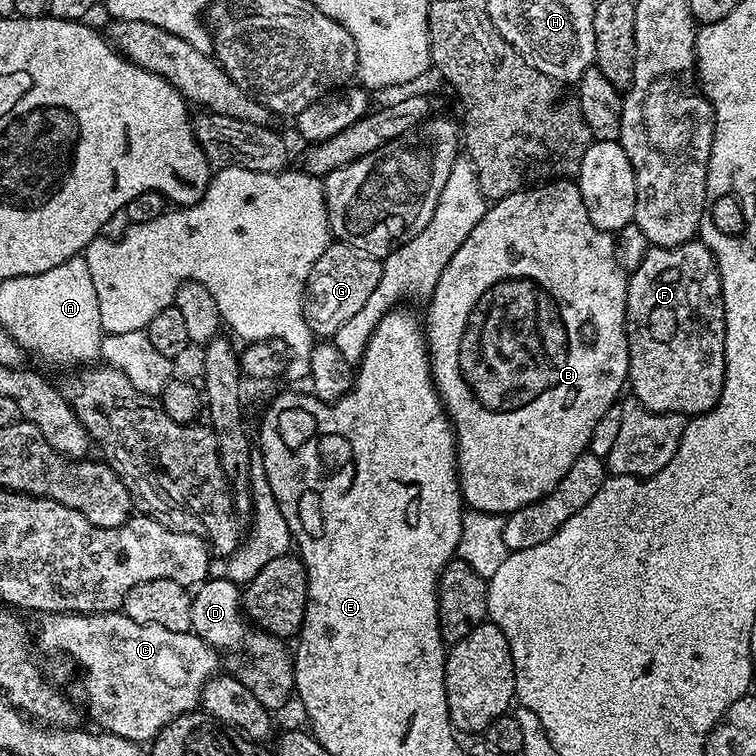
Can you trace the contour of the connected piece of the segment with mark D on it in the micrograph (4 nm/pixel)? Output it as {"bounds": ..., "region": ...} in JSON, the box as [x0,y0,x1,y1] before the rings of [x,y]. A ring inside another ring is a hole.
{"bounds":[190,578,295,712],"region":[[[210,578],[193,591],[190,620],[192,631],[218,652],[238,652],[244,656],[244,666],[238,679],[254,694],[269,712],[282,709],[295,691],[291,653],[279,637],[257,630],[244,616],[239,585],[226,579]]]}

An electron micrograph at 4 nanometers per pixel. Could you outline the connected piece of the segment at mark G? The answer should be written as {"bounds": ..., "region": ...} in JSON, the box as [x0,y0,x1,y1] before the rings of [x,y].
{"bounds":[304,243,382,337],"region":[[[329,243],[310,270],[304,294],[304,321],[310,326],[313,337],[335,337],[337,330],[366,306],[374,286],[378,286],[378,278],[382,278],[382,263],[377,257],[367,256],[348,244]]]}

